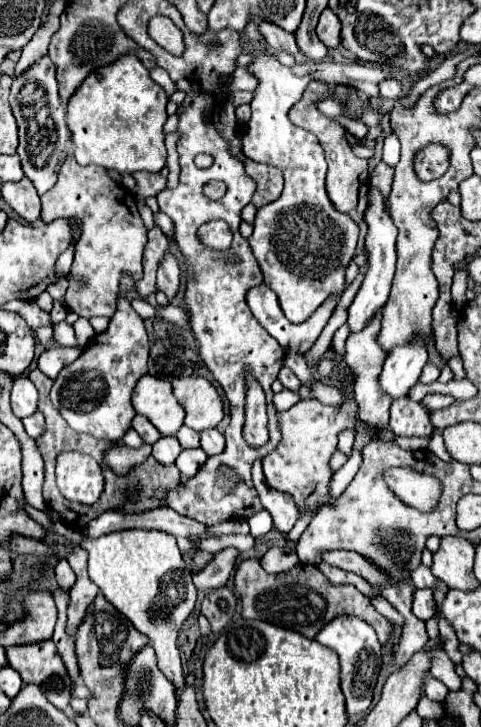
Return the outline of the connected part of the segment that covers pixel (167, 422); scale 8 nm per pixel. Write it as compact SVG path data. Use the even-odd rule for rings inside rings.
M142 376L132 394L132 404L138 414L144 414L162 436L174 436L184 424L184 408L172 394L168 380Z

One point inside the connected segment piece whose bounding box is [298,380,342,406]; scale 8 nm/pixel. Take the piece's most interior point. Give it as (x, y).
(319, 390)

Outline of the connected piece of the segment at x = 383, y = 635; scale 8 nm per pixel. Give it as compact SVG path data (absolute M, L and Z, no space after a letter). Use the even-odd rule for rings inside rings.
M248 558L242 560L242 564L236 568L234 580L236 580L236 594L240 596L242 602L244 618L264 620L282 628L296 630L306 638L314 638L336 616L350 614L368 622L376 630L380 644L386 644L392 634L390 622L374 610L370 600L360 590L356 590L352 584L344 584L344 586L330 584L328 578L312 564L298 564L288 572L268 574L260 566L260 560Z

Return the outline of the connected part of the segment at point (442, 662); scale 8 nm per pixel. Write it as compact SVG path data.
M436 648L428 653L432 660L431 676L441 681L449 691L459 690L462 679L456 674L454 663L442 648Z

